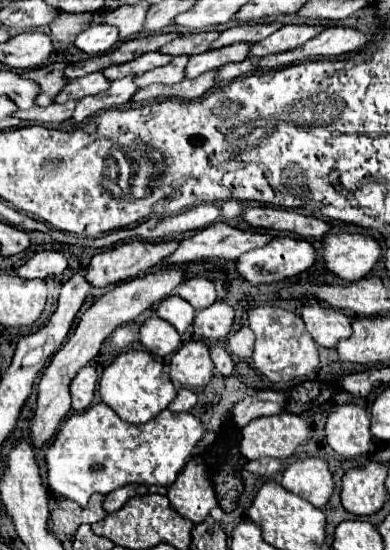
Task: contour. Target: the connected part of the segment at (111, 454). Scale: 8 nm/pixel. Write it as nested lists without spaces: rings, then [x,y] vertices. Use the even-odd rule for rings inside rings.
[[[106,403],[92,405],[84,413],[70,415],[60,431],[56,433],[56,439],[52,447],[48,447],[46,463],[48,463],[48,485],[56,495],[62,495],[66,499],[72,499],[80,503],[82,507],[88,505],[88,499],[92,493],[110,493],[118,487],[136,483],[136,485],[172,485],[176,475],[182,471],[182,467],[193,456],[194,445],[202,439],[204,427],[192,413],[172,413],[164,409],[158,417],[144,425],[133,425],[122,421]]]

